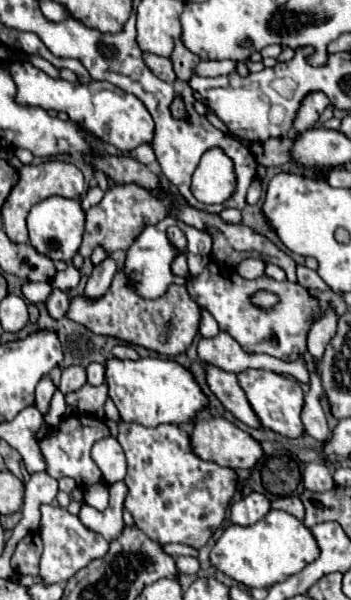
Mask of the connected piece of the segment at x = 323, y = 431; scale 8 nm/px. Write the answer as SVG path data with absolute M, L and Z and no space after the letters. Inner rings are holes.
M315 372L310 373L310 389L304 397L304 411L302 411L302 421L306 425L306 433L314 437L316 441L324 443L330 437L330 429L326 425L326 417L320 405L320 395L323 394L323 388L319 376Z

